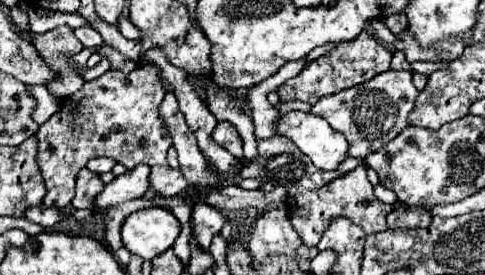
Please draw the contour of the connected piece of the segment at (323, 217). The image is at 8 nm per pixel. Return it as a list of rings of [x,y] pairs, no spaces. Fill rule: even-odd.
[[[359,164],[355,170],[347,172],[345,176],[329,182],[327,186],[323,186],[319,190],[303,190],[303,188],[291,186],[289,196],[285,200],[285,208],[291,216],[291,224],[297,230],[297,234],[301,236],[303,244],[305,246],[317,246],[323,232],[327,230],[331,220],[335,220],[335,218],[349,218],[353,224],[361,226],[365,234],[383,232],[387,228],[387,214],[391,212],[389,204],[393,204],[395,200],[397,200],[397,196],[381,184],[375,186],[375,194],[373,194],[373,186],[367,180],[367,166]]]

